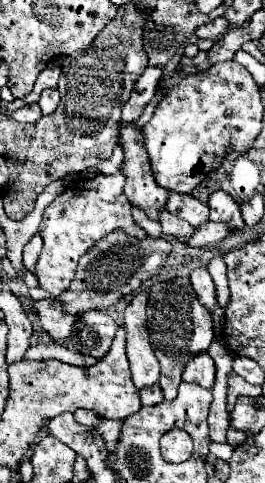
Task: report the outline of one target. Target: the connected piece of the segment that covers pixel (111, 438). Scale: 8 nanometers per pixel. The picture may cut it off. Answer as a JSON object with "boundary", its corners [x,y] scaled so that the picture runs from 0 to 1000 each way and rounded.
{"boundary":[[[385,867],[385,872],[362,880],[362,888],[370,888],[370,896],[385,901],[408,934],[423,934],[423,930],[438,925],[438,917],[445,917],[453,880],[460,880],[460,872],[423,872],[423,867]]]}

